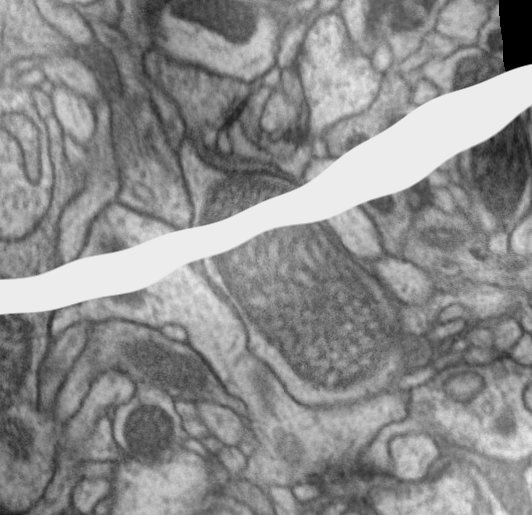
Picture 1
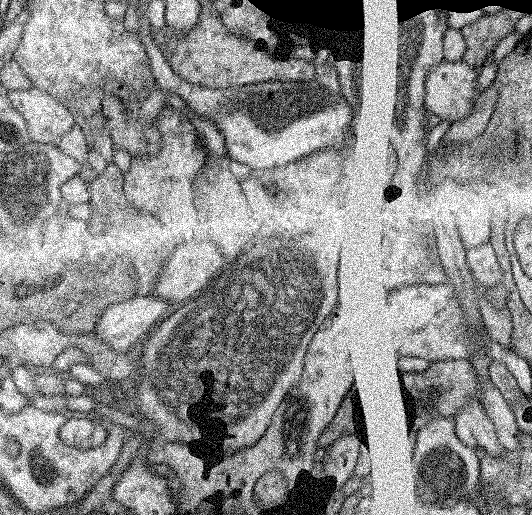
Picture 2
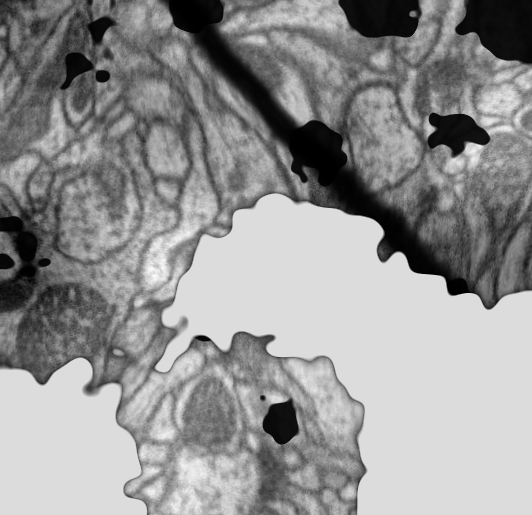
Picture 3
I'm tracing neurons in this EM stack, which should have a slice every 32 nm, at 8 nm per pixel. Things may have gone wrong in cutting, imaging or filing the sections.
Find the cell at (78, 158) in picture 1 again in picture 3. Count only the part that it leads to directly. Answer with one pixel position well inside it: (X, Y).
(167, 189)

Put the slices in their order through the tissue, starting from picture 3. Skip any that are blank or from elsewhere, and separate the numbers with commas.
3, 1, 2

